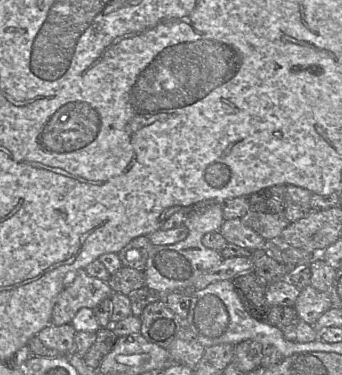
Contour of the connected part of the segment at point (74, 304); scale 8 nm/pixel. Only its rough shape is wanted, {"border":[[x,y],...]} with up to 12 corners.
{"border":[[79,269],[54,302],[50,325],[69,324],[114,292]]}

